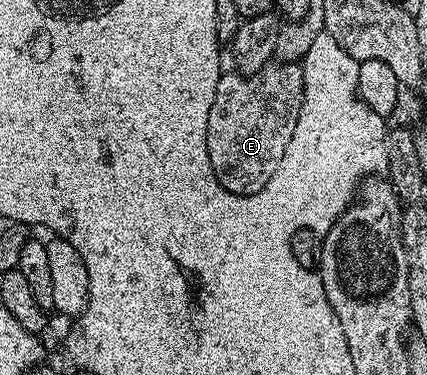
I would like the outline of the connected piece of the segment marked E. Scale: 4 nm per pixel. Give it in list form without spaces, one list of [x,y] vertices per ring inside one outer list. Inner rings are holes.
[[[277,60],[275,63],[269,63],[266,68],[257,73],[221,72],[220,78],[218,79],[218,91],[214,91],[214,103],[210,106],[210,119],[206,119],[206,151],[210,155],[210,167],[214,171],[214,175],[218,179],[218,183],[222,187],[226,187],[226,191],[230,191],[234,195],[246,195],[249,197],[251,193],[262,191],[262,187],[266,187],[266,183],[270,183],[274,171],[278,171],[278,167],[282,163],[282,155],[294,135],[294,127],[298,127],[298,115],[302,111],[303,98],[304,66],[295,61]]]

